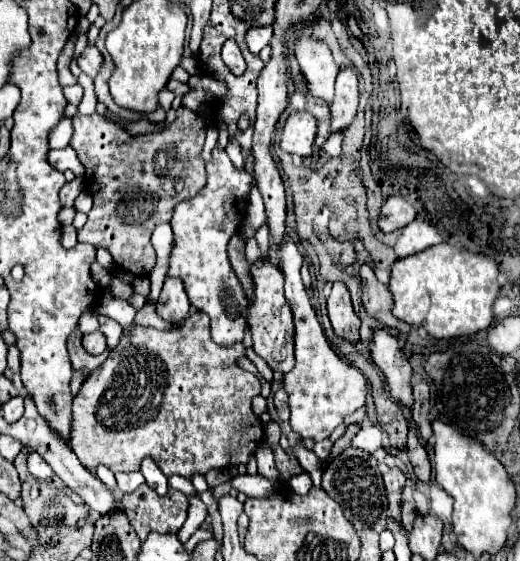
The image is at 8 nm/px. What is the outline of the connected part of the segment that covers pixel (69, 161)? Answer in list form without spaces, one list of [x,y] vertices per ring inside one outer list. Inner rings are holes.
[[[71,146],[61,148],[61,150],[49,150],[49,164],[61,172],[71,170],[75,176],[85,174],[85,166],[81,164],[81,160],[77,158],[77,152]]]

